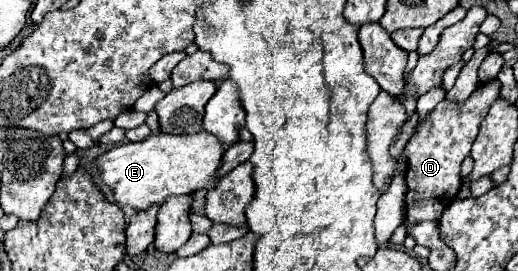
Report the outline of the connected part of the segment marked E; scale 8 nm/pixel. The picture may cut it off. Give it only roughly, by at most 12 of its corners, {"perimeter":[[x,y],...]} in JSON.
{"perimeter":[[152,134],[96,162],[118,204],[214,188],[224,144]]}

